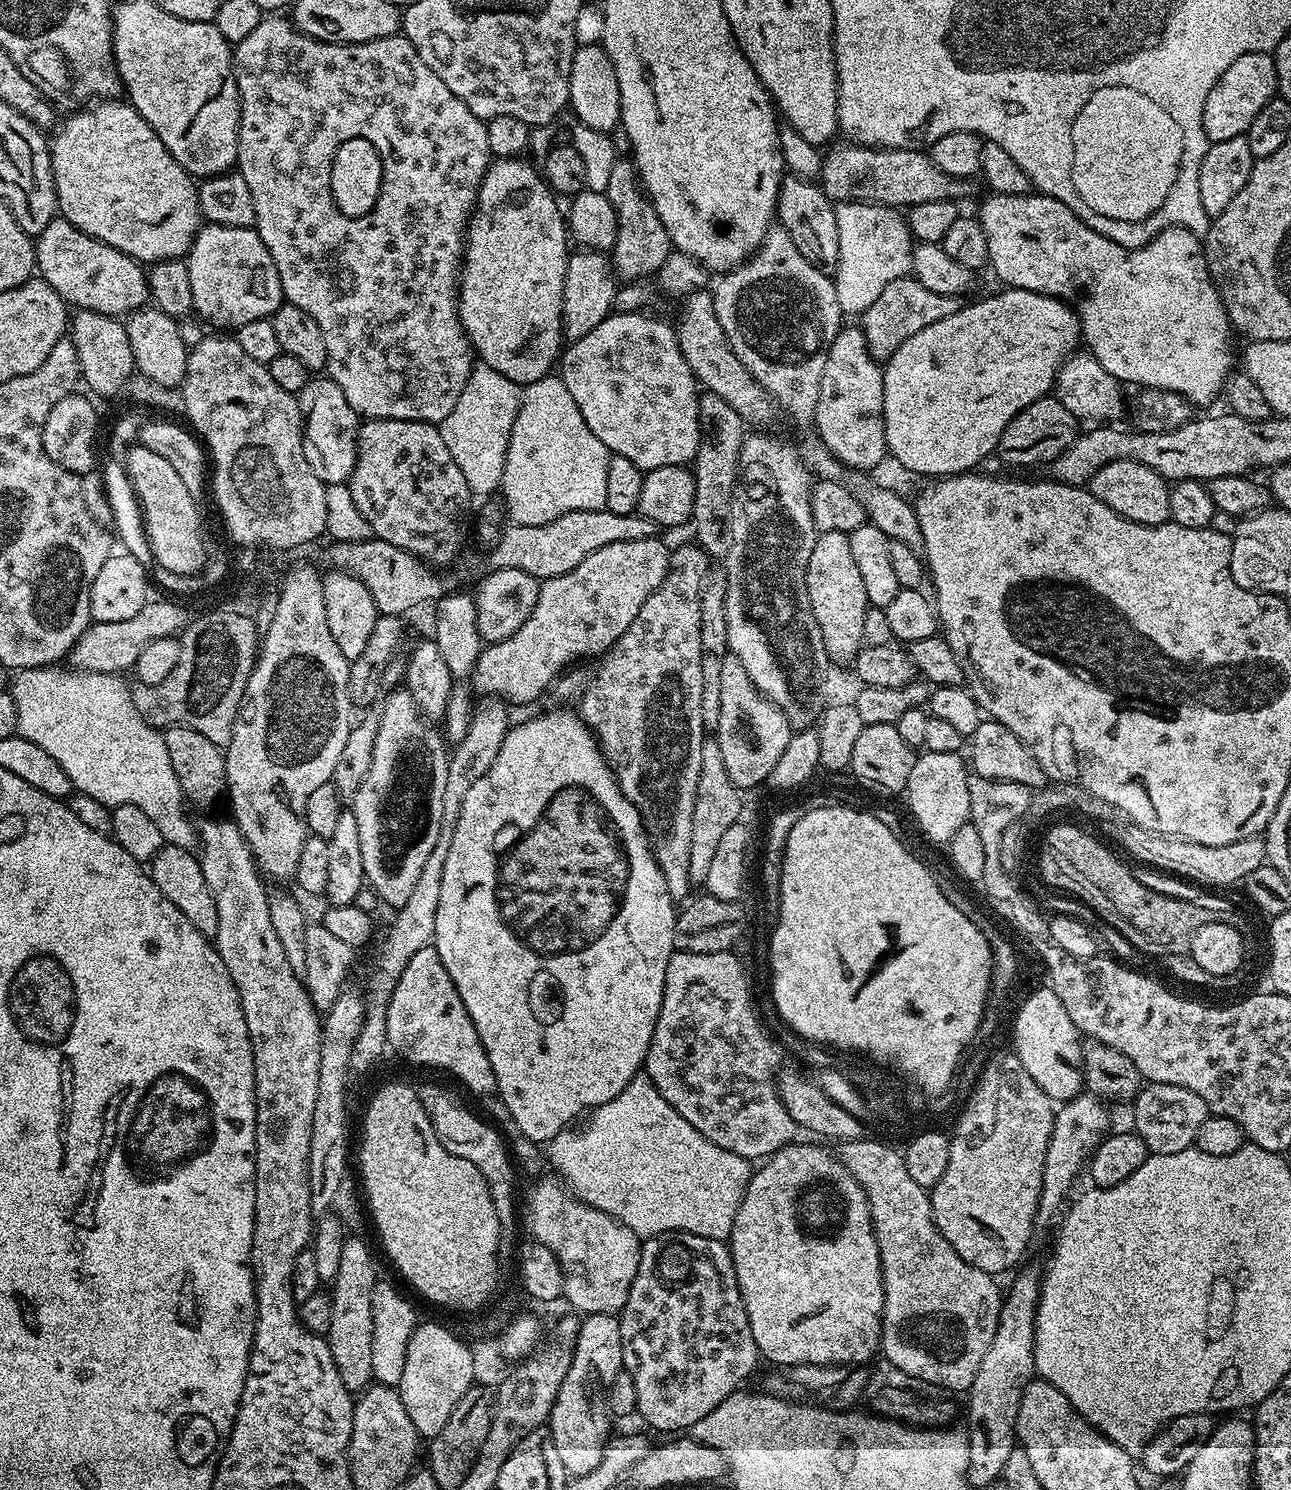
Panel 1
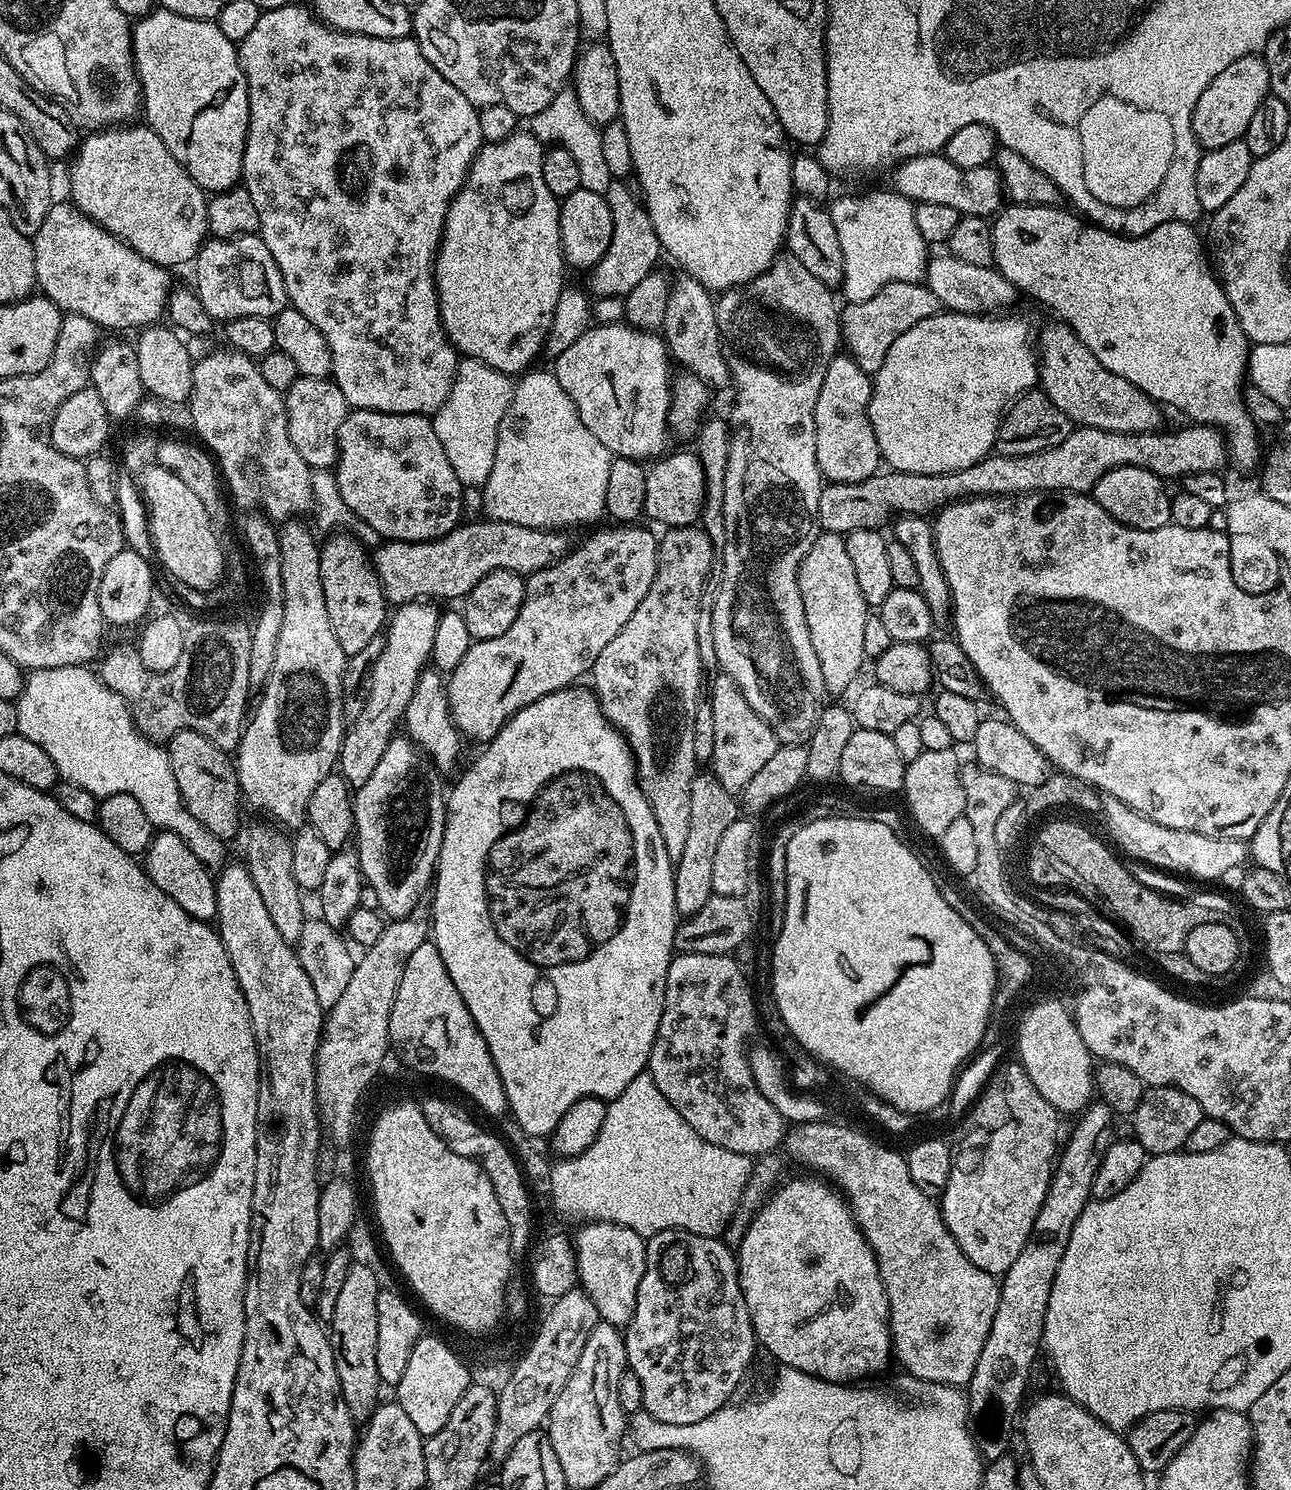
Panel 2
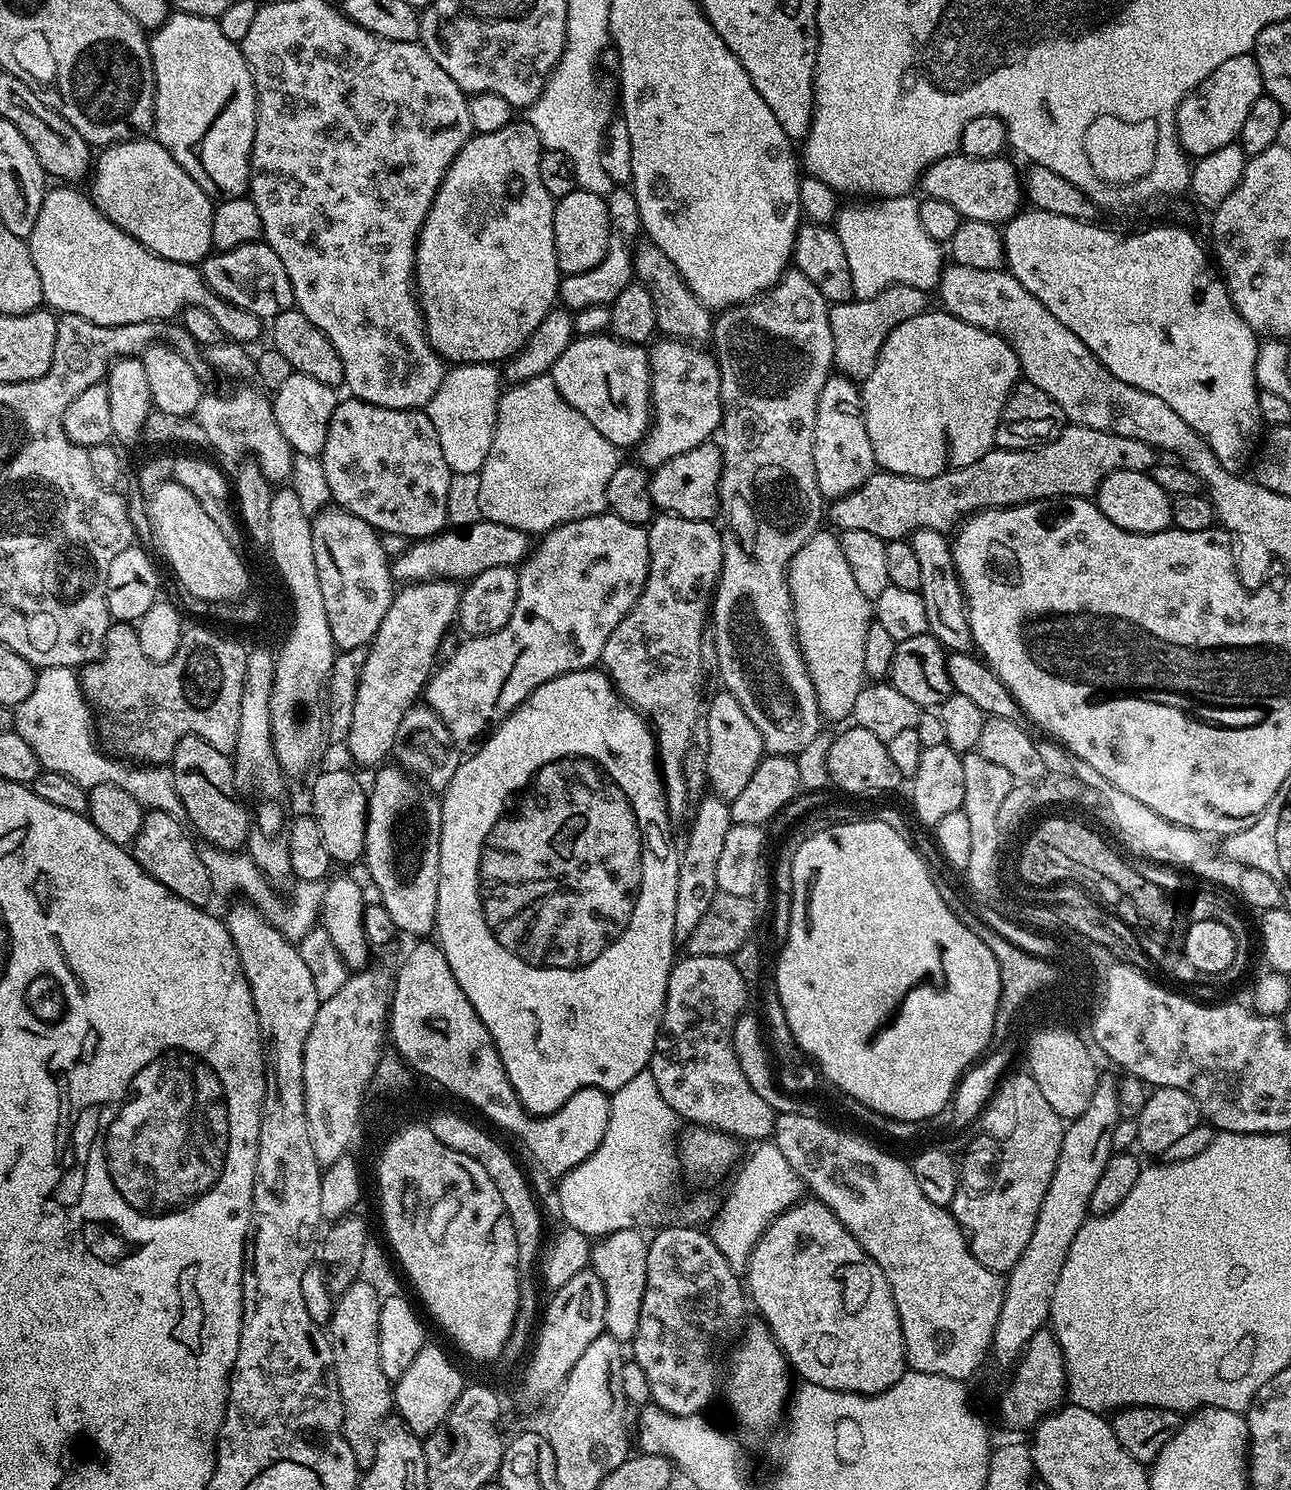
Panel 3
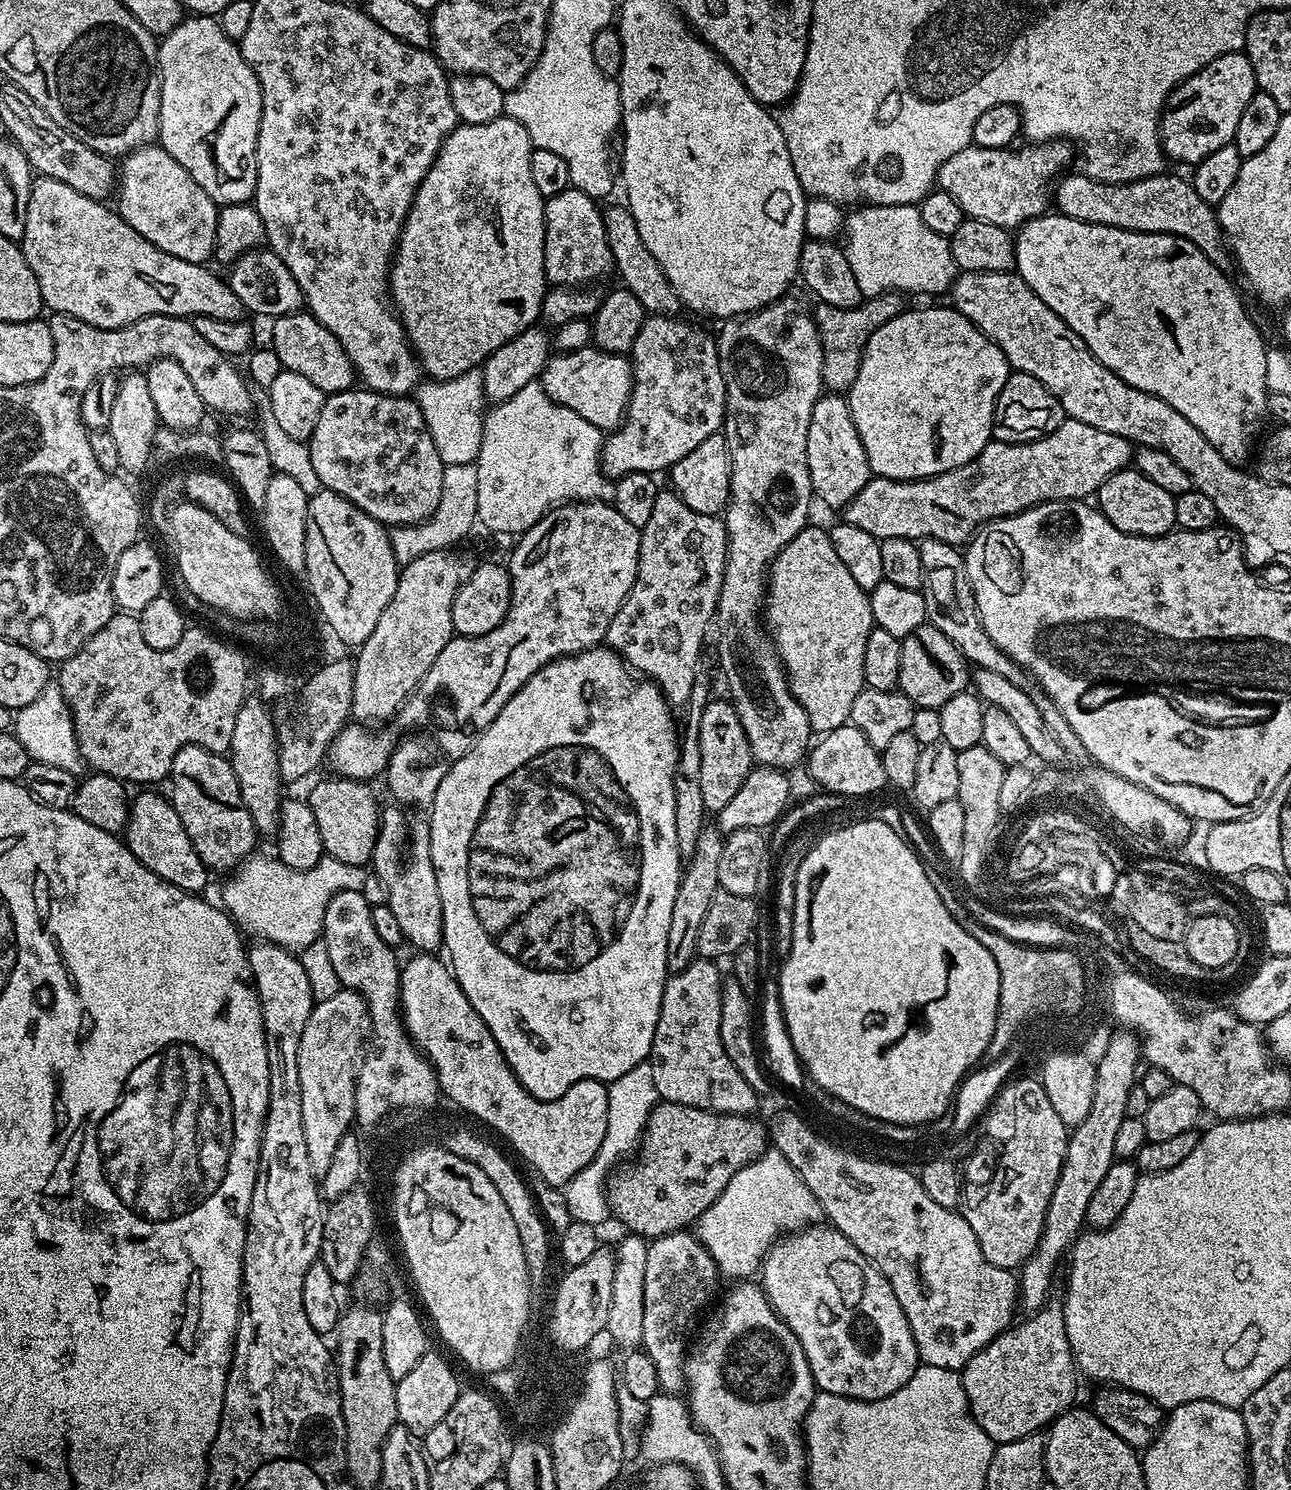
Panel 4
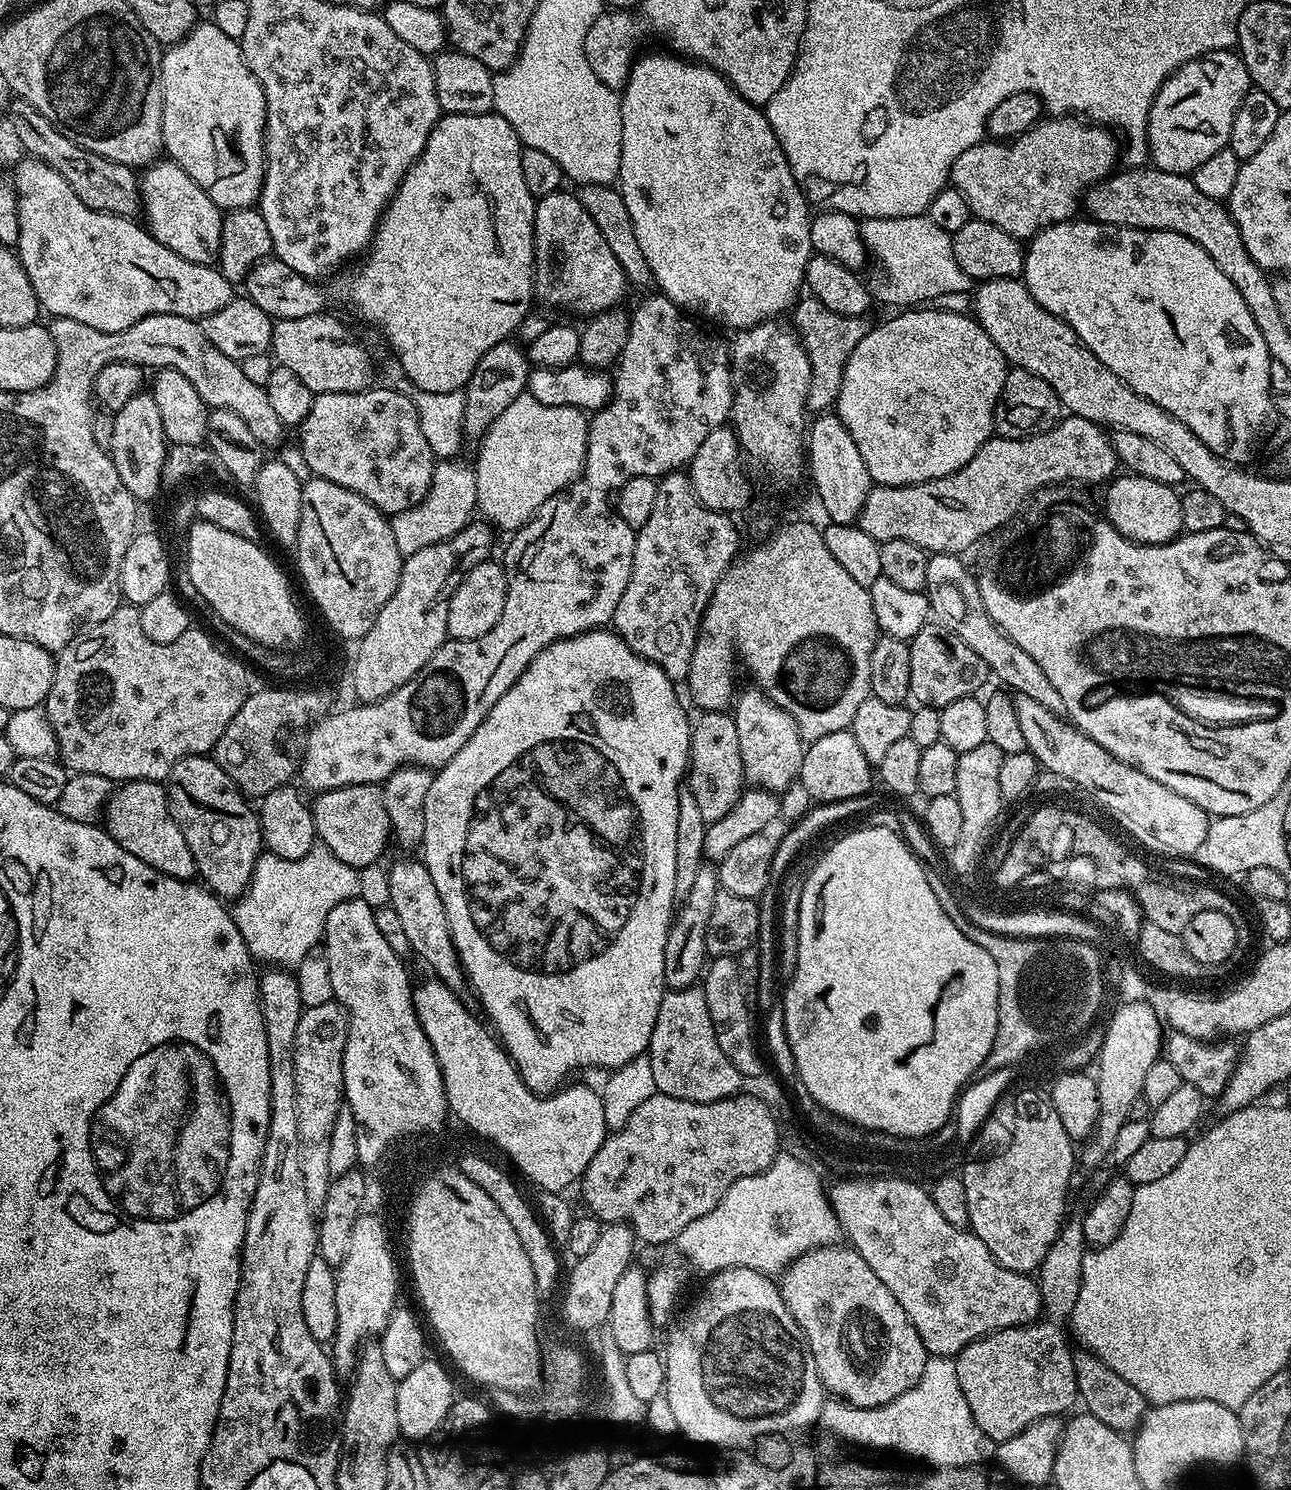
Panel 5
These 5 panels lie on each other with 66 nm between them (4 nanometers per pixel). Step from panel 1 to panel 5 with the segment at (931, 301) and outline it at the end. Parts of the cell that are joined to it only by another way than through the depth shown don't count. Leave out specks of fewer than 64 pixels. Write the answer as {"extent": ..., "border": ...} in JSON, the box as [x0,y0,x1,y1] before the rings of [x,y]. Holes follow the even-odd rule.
{"extent":[791,298,870,414],"border":[[[811,298],[804,299],[795,305],[791,313],[791,323],[796,335],[800,337],[800,343],[808,352],[812,367],[807,411],[812,414],[824,414],[835,405],[842,390],[842,374],[846,370],[846,362],[850,354],[854,354],[854,346],[858,346],[858,342],[862,342],[862,338],[868,333],[870,324],[865,317],[834,314],[834,310],[826,310],[822,302]]]}

